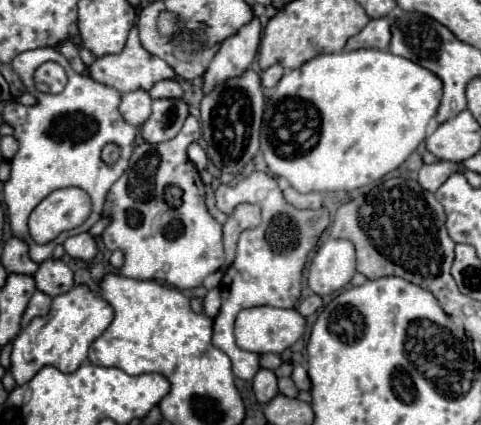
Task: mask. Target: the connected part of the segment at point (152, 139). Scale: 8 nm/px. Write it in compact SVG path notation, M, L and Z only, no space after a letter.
M156 99L152 115L142 125L142 137L148 143L162 143L172 139L188 117L188 105L182 99Z

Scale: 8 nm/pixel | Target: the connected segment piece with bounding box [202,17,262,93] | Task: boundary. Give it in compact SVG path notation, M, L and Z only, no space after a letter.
M254 17L248 25L244 25L236 35L228 37L216 57L212 59L208 71L204 73L202 91L210 93L212 85L218 85L220 81L226 81L228 77L240 77L250 63L254 61L260 45L260 21Z

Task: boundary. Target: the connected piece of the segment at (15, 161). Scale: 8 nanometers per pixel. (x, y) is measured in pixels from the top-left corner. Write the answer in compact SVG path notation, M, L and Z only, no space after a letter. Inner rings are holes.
M40 47L40 49L24 51L24 53L20 53L20 55L16 55L12 59L12 67L20 75L20 79L26 85L28 93L36 95L38 105L34 105L34 107L6 105L6 109L2 113L4 123L14 127L14 137L20 143L18 153L10 161L12 173L10 173L10 179L4 185L4 201L8 205L8 217L10 217L14 237L20 237L22 241L28 241L32 261L42 263L42 261L52 257L52 245L64 243L64 239L70 237L70 235L78 235L78 233L88 231L100 219L102 209L104 209L104 201L106 201L106 195L108 195L112 183L128 167L128 159L130 159L132 149L134 149L136 127L128 125L122 119L122 115L118 113L120 93L116 89L112 89L108 85L102 85L102 83L96 83L90 75L76 73L70 67L68 59L62 53L54 51L54 49ZM46 61L56 61L58 65L64 67L64 71L68 75L68 85L58 95L38 93L38 89L32 85L34 71ZM94 85L98 85L98 87L94 87ZM44 135L50 135L50 137L44 137ZM106 143L116 143L122 149L122 155L120 155L120 159L118 159L118 163L114 167L108 167L106 163L100 161L98 151ZM72 185L84 189L92 199L94 211L90 213L88 221L84 225L64 233L64 237L58 237L56 241L50 241L46 245L34 243L30 233L28 233L28 225L26 225L30 211L48 193L52 193L56 187L72 187Z

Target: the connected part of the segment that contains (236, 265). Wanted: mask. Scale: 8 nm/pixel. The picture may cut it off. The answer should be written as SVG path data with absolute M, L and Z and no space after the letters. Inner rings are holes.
M254 171L252 175L238 181L234 187L220 185L216 189L216 207L222 213L230 215L234 207L240 203L258 205L262 209L262 223L240 235L236 259L222 277L222 283L220 283L222 307L214 319L212 345L230 357L234 375L248 381L260 369L260 355L244 353L236 345L234 336L236 315L246 307L258 307L258 305L286 307L286 309L298 305L300 291L302 291L302 269L306 265L308 253L316 247L318 237L328 227L330 215L326 207L312 209L312 211L300 211L288 205L280 193L276 179L264 171Z

